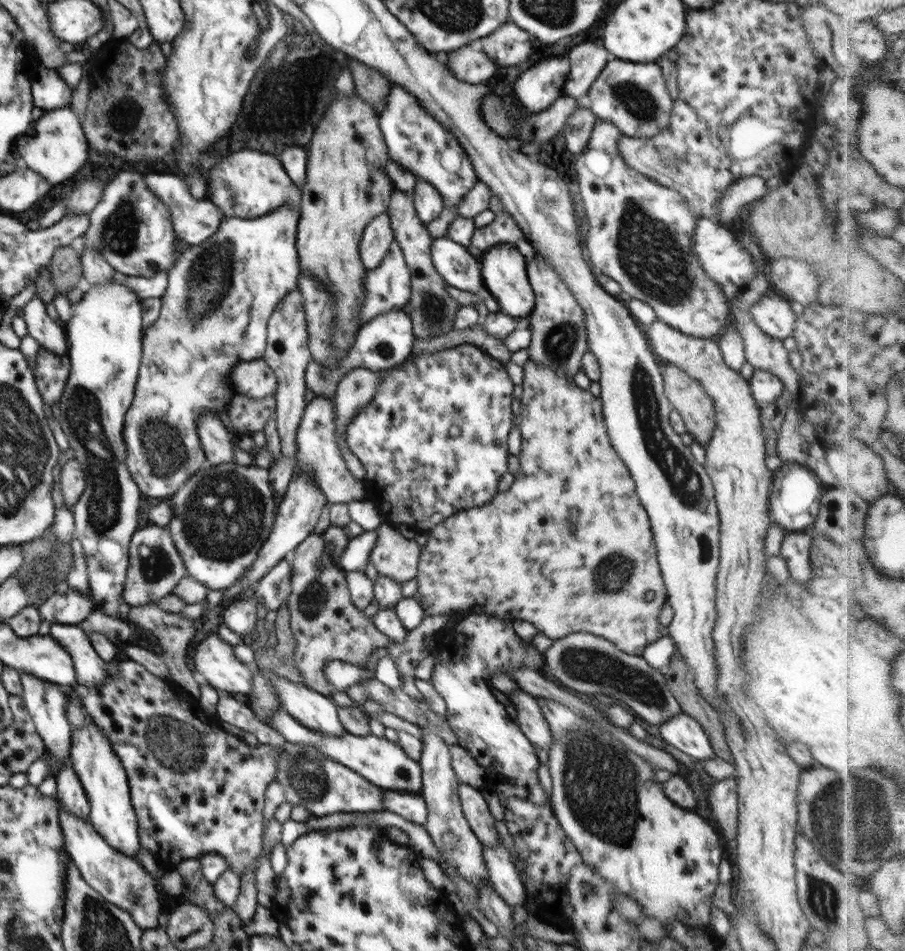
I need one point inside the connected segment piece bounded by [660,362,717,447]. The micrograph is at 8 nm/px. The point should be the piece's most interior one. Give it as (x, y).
(686, 395)

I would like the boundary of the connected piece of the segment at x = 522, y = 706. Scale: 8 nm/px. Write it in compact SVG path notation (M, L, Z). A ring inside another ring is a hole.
M516 690L506 696L512 700L512 705L518 712L518 718L515 720L526 738L533 745L538 745L538 748L548 752L553 736L536 698L522 690Z

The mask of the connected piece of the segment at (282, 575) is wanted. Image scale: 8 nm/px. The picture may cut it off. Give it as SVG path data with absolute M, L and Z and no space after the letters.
M282 559L258 581L254 599L256 603L263 600L268 611L278 611L291 592L291 566L286 559Z

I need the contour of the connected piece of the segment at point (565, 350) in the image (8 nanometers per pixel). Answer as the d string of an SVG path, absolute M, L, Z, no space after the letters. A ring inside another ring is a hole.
M535 252L526 265L528 281L535 296L535 307L528 318L531 334L527 346L529 360L549 367L562 376L576 376L581 371L581 362L587 351L586 325L582 307L564 283L562 276L552 265Z

